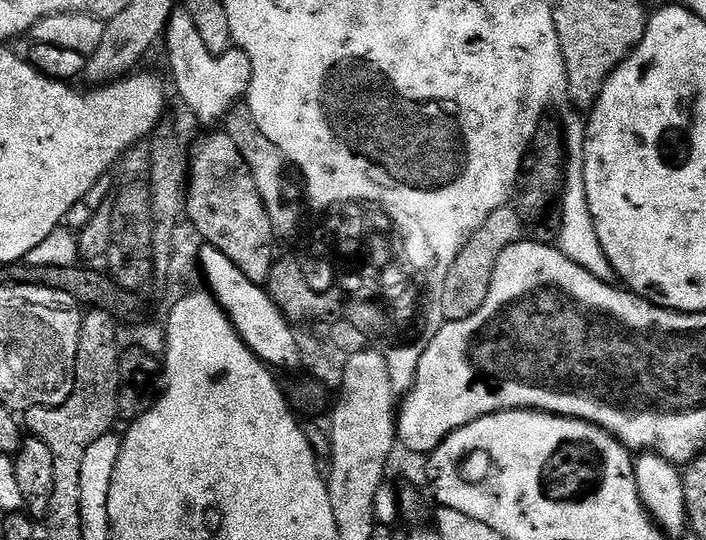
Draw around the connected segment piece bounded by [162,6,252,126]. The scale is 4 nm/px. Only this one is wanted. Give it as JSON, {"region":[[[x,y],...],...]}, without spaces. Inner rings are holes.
{"region":[[[183,6],[173,12],[168,27],[162,37],[162,44],[168,47],[168,64],[172,67],[172,80],[180,91],[188,108],[201,120],[204,126],[212,126],[215,120],[223,121],[231,113],[237,102],[246,96],[246,85],[252,77],[250,58],[239,48],[233,46],[227,52],[216,56],[206,50],[206,42],[198,35],[194,18]]]}

